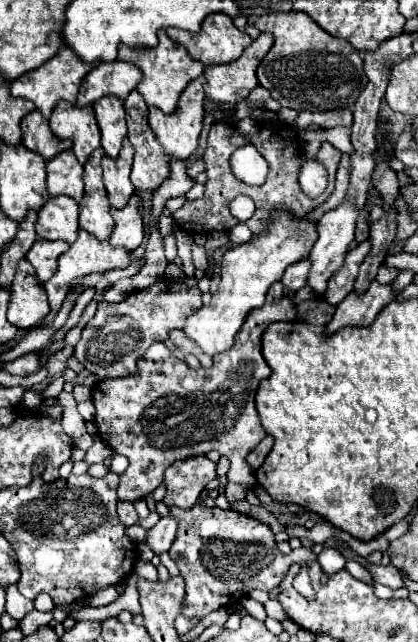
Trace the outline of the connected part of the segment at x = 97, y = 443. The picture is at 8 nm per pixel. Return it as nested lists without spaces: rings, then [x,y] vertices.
[[[96,437],[94,439],[94,445],[86,451],[86,463],[102,463],[104,459],[108,459],[108,457],[112,457],[112,449],[100,439],[100,437]]]

